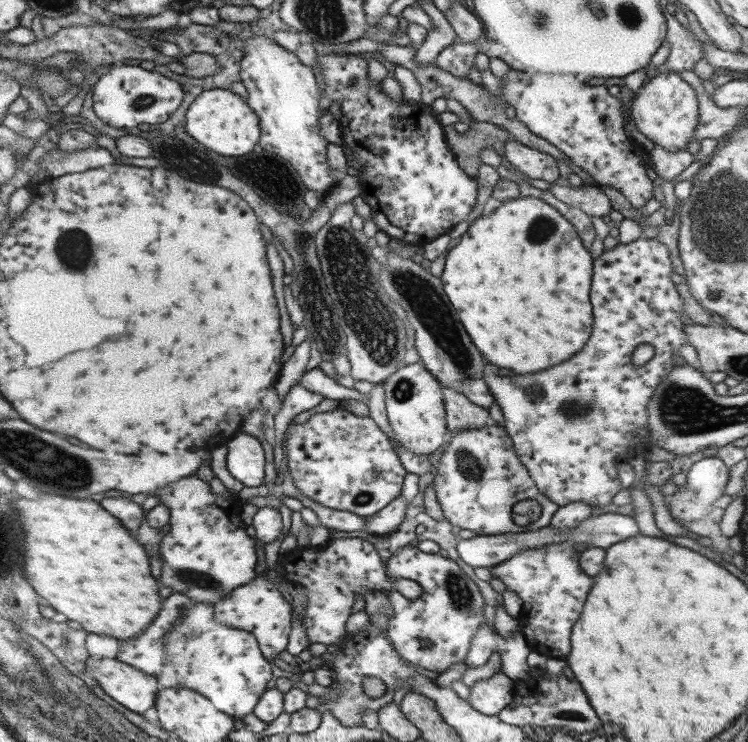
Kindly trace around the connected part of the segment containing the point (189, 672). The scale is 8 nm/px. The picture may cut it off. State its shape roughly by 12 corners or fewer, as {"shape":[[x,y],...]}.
{"shape":[[164,600],[117,660],[188,688],[253,712],[271,664],[212,603]]}

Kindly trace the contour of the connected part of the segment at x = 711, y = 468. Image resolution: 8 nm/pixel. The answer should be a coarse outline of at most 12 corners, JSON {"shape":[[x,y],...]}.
{"shape":[[718,458],[696,462],[668,508],[680,525],[700,521],[730,478]]}

